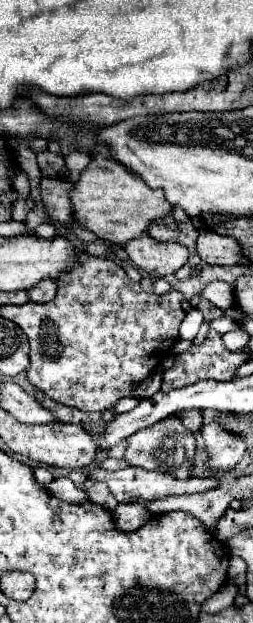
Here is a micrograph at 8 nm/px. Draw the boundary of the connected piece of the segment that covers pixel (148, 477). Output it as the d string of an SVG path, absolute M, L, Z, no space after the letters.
M125 468L125 470L117 470L117 472L109 472L109 470L89 470L87 478L93 482L103 482L107 484L107 488L111 490L111 494L115 496L115 500L119 504L129 504L129 502L151 502L157 498L165 498L169 494L199 494L199 492L207 492L213 490L221 484L221 478L209 476L209 478L191 478L191 480L179 480L167 472L155 472L155 470L143 470L143 468Z

